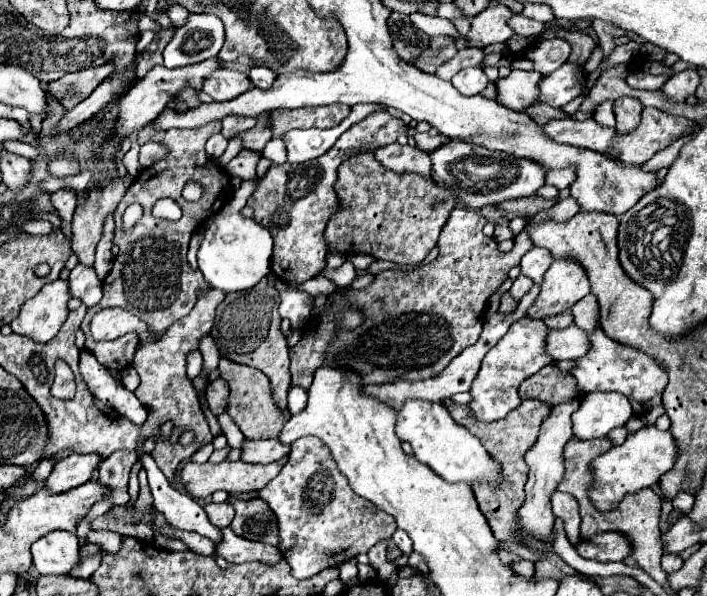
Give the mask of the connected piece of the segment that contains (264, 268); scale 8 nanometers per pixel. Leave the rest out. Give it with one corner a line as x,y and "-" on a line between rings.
259,179
241,183
241,187
235,191
233,199
203,227
203,243
199,247
197,259
199,259
199,269
201,269
203,277
211,283
213,289
221,289
225,293
245,291
245,289
253,287
255,283
259,283
271,271
273,239
271,239
269,229
265,229
257,221
241,215
241,209
245,207
245,203
257,183
259,183

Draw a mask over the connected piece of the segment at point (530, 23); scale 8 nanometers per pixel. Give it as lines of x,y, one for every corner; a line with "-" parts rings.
513,15
507,23
509,23
509,27
513,29
515,35
529,37
529,35
539,35
539,33
543,33
543,23
537,23
537,21
533,21
533,19
525,19
523,15

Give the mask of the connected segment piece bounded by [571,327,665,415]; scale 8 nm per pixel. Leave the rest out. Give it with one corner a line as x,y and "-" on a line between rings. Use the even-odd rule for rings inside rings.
601,327
589,335
591,339
591,349
585,357
577,359
577,367
571,371
571,375
577,379
581,391
591,393
591,391
617,391
625,395
631,405
635,415
645,415
649,409
661,405
661,395
665,389
665,373
653,359
643,355
641,351
633,347
625,347
607,335
603,335

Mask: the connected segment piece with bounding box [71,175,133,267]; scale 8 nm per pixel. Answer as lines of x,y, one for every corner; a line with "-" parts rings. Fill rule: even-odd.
131,175
125,179
113,179
113,185
107,185
101,191
87,191
85,207
75,211
73,215
73,237
71,249
77,255
79,263
93,267
95,263
95,245
103,233
103,221
109,213
115,211
117,203
123,199
129,183
133,181

